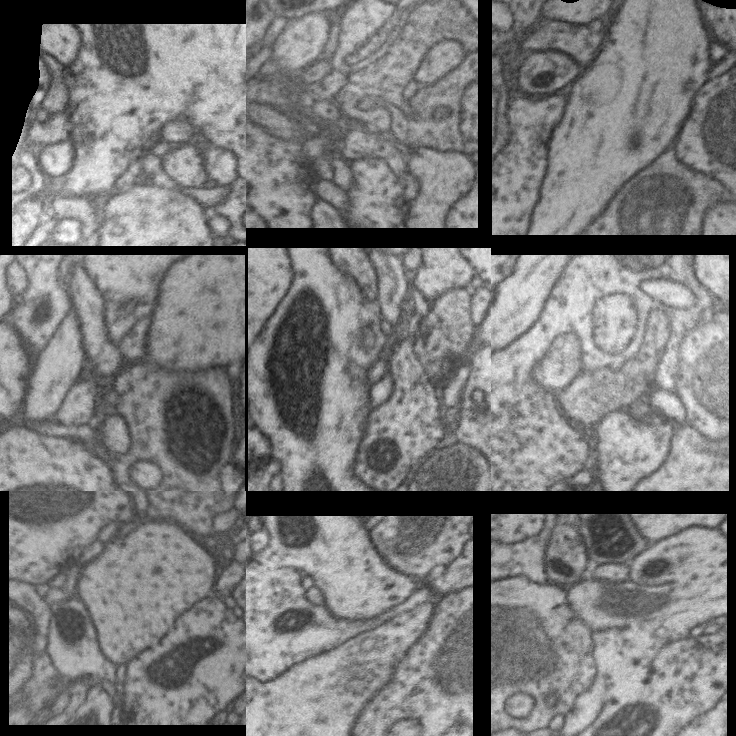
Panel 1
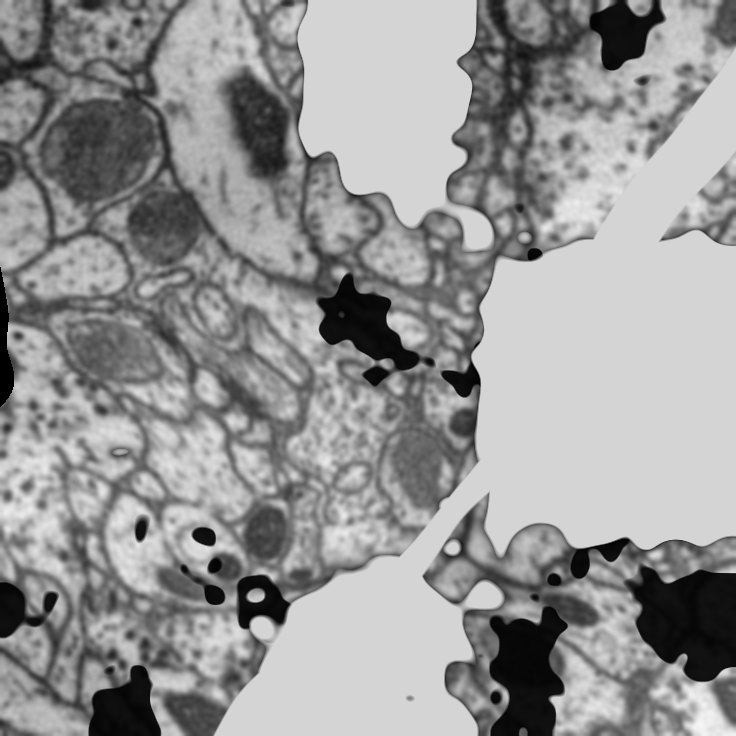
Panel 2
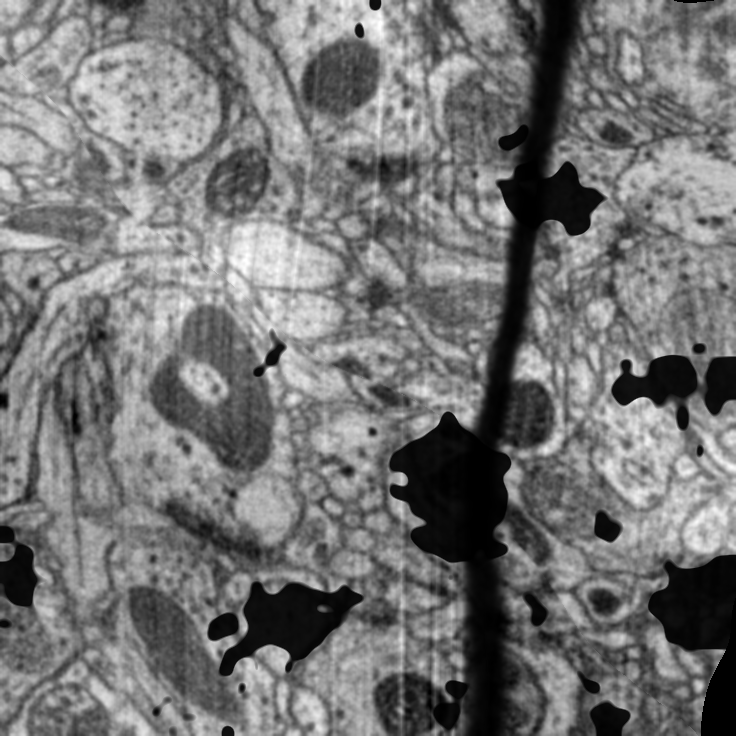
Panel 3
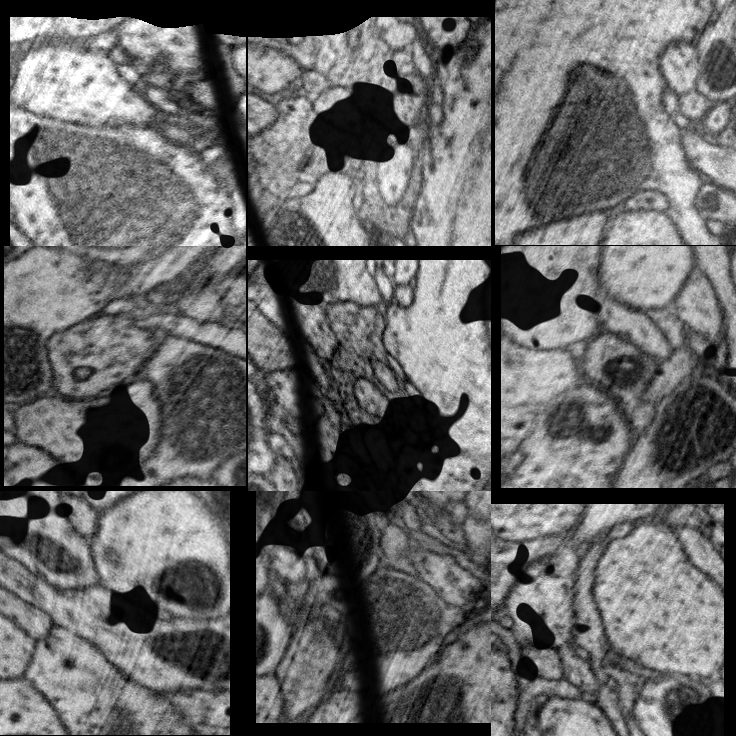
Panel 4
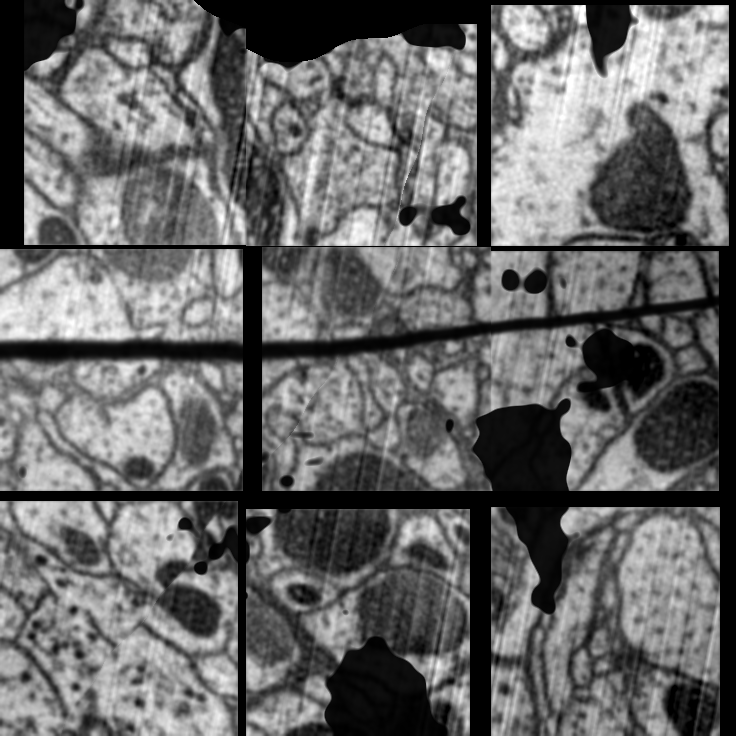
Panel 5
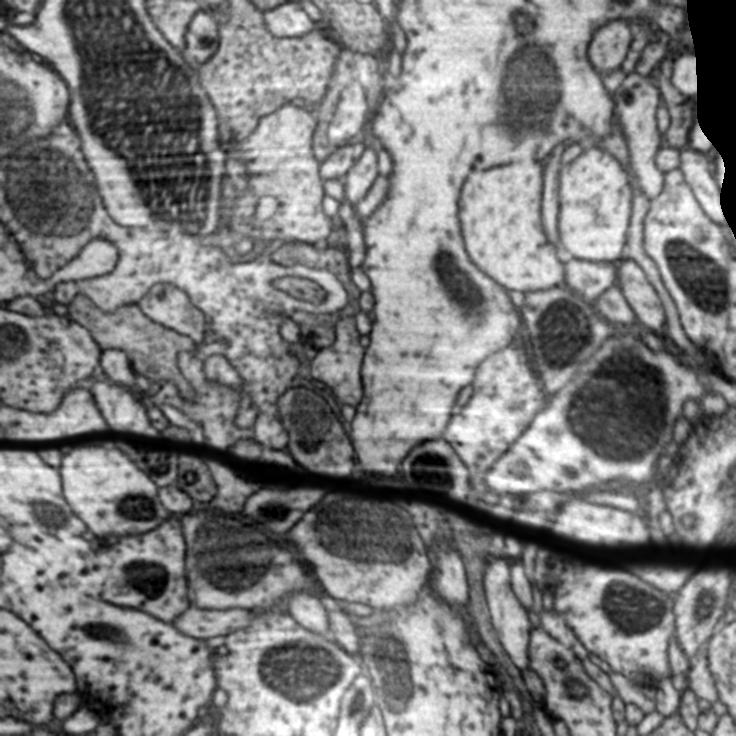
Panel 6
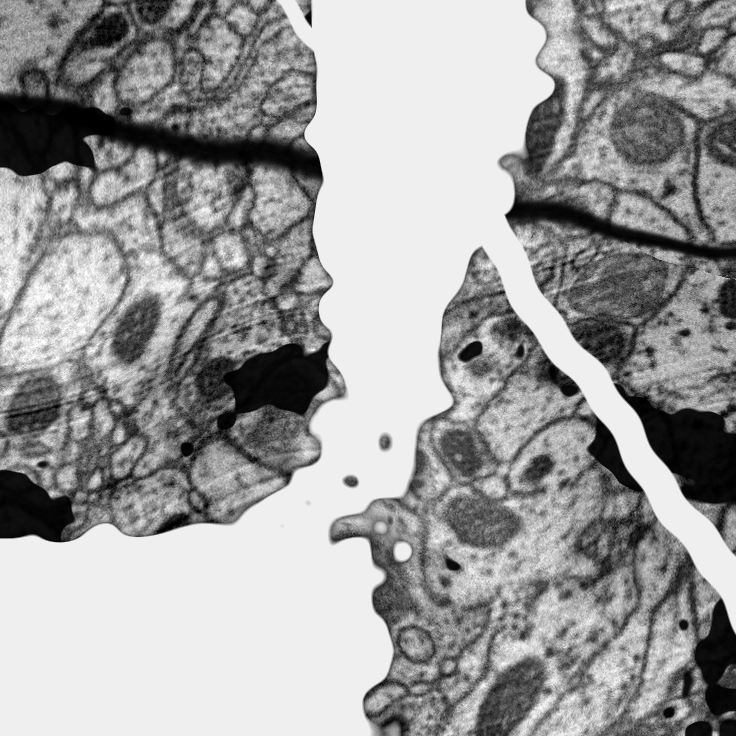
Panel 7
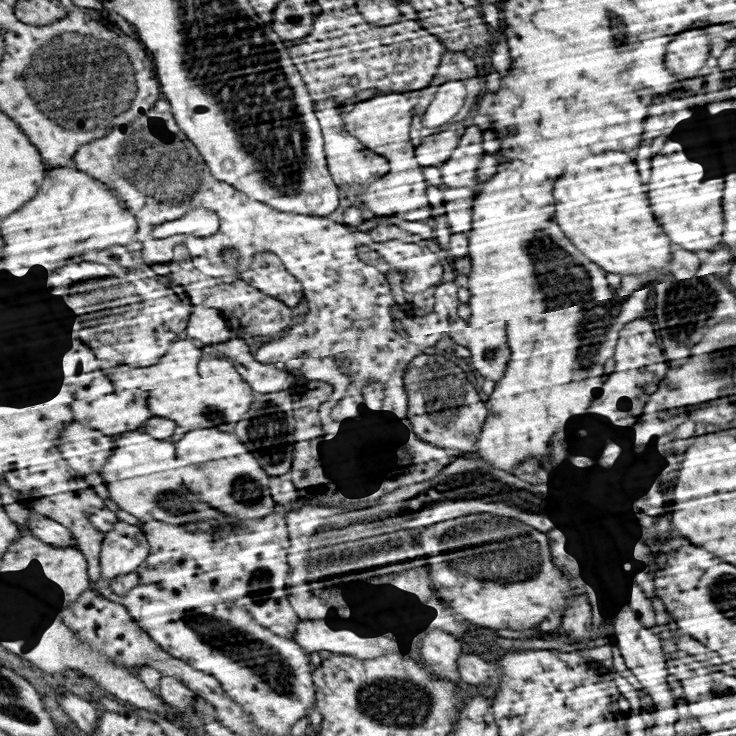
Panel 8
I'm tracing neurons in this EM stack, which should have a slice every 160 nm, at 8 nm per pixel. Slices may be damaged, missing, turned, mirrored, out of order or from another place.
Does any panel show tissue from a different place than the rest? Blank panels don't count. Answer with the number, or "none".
3

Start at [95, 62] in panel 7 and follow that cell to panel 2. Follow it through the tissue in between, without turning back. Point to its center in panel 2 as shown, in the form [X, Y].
[580, 6]

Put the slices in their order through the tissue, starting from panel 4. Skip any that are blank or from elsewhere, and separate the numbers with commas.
4, 5, 6, 8, 2, 1, 7

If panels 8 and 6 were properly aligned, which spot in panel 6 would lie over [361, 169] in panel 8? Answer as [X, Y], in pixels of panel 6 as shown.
[272, 191]

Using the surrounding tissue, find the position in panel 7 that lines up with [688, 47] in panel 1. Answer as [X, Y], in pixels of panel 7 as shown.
[585, 50]

